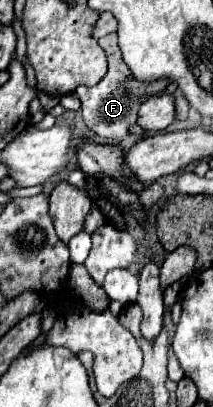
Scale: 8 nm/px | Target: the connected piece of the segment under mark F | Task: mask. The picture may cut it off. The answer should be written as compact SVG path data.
M108 34L106 38L100 38L98 44L108 54L108 74L96 86L78 86L76 94L78 94L80 102L82 102L82 114L84 114L86 126L92 132L96 132L100 138L104 138L108 142L118 142L118 140L126 138L128 128L132 124L136 124L136 114L138 114L138 108L140 108L138 100L142 96L150 96L154 92L164 90L166 80L152 82L152 84L144 84L144 82L136 80L134 74L130 72L130 68L122 60L116 34Z

